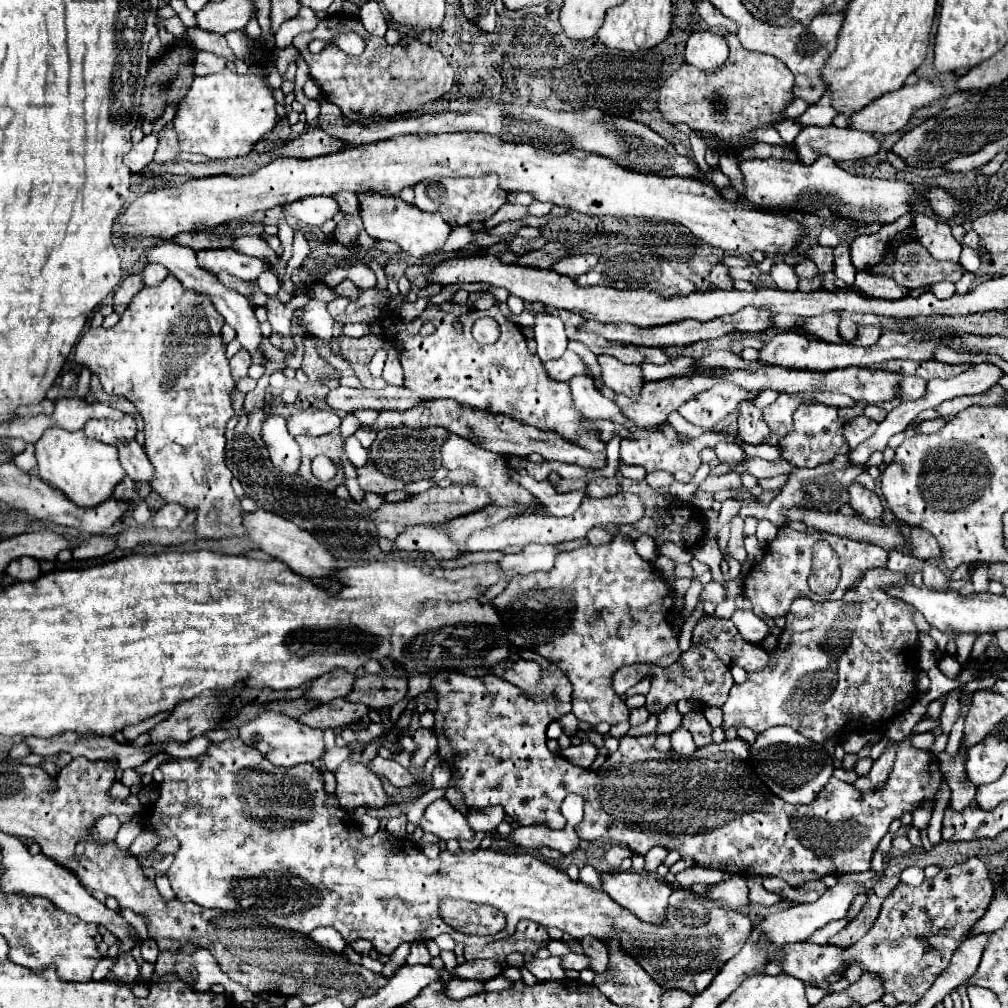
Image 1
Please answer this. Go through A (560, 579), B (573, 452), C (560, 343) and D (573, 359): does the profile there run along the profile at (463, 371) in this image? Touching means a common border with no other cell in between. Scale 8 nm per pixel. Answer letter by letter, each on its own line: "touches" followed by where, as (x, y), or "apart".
A: apart
B: touches (517, 420)
C: touches (538, 357)
D: touches (550, 377)

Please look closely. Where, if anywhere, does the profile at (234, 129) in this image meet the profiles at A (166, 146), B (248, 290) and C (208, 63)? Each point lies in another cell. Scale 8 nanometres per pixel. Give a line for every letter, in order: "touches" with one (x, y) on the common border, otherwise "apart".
A: touches (176, 136)
B: apart
C: touches (209, 74)

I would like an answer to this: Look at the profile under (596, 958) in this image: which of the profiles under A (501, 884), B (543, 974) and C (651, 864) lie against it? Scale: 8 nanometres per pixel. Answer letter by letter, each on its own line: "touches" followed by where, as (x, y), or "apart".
A: touches (593, 939)
B: apart
C: apart

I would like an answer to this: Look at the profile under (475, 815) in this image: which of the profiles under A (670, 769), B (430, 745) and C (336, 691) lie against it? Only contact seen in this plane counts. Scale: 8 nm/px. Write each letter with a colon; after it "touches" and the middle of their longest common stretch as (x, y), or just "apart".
A: touches (491, 804)
B: apart
C: apart

